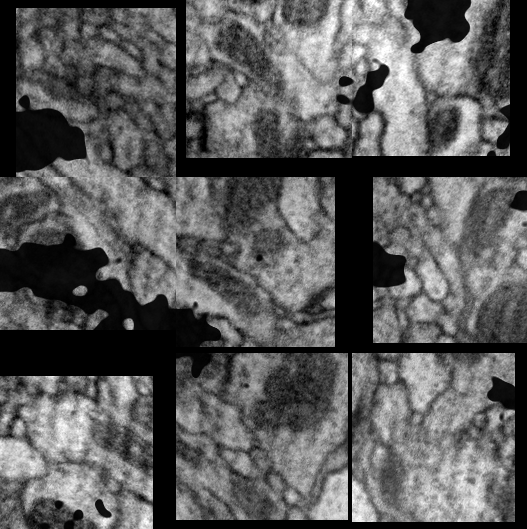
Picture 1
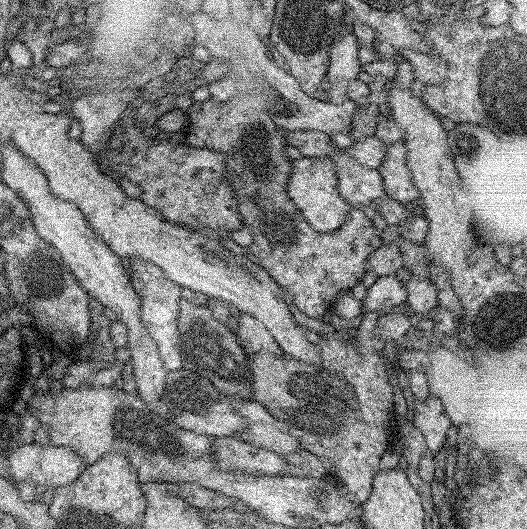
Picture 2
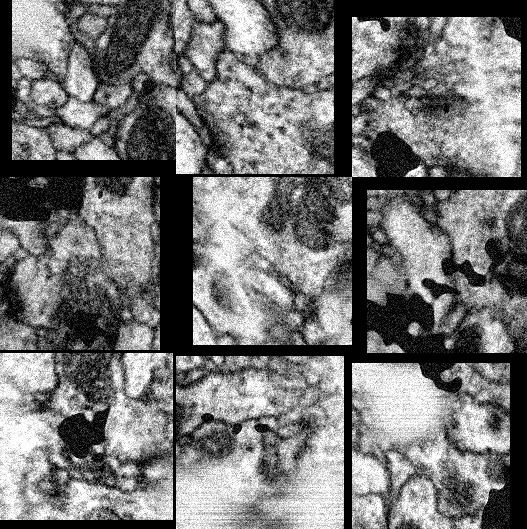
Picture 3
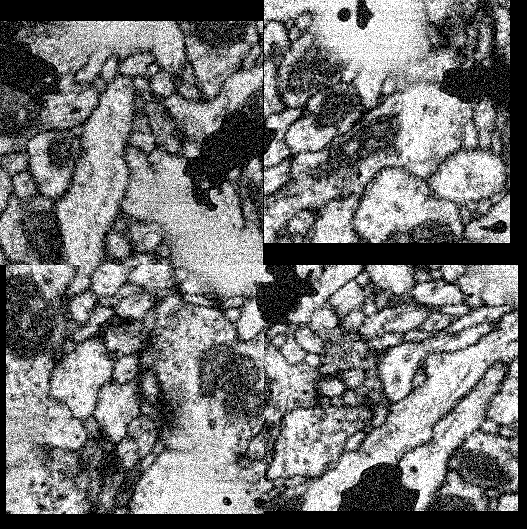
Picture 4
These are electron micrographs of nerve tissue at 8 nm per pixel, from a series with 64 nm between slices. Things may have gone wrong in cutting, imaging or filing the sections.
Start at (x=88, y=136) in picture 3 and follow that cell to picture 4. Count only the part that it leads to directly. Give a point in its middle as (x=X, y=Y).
(x=126, y=340)

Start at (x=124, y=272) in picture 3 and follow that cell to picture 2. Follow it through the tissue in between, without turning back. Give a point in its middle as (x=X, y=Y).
(x=308, y=18)

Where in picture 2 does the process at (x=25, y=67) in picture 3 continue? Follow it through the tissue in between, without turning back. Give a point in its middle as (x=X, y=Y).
(x=386, y=258)

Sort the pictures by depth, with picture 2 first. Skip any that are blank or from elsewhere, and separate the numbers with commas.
2, 4, 1, 3

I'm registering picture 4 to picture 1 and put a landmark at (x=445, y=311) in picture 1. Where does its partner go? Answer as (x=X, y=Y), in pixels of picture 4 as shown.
(x=95, y=308)

